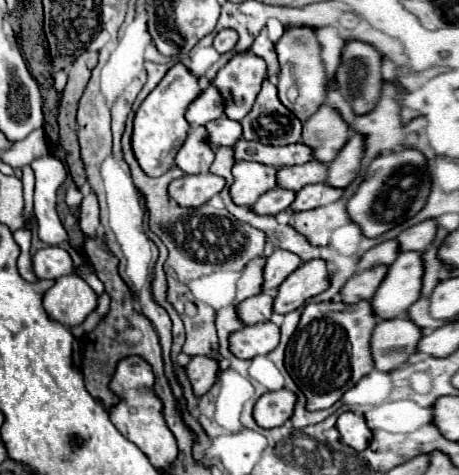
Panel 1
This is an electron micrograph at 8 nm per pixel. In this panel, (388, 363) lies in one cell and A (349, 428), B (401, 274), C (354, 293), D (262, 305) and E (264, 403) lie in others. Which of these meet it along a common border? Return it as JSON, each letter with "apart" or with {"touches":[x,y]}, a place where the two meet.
{"A":"apart","B":{"touches":[392,318]},"C":"apart","D":"apart","E":"apart"}

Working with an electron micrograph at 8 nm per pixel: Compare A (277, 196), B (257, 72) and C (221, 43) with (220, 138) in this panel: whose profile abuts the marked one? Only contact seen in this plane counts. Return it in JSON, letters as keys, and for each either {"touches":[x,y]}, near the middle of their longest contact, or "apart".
{"A":"apart","B":{"touches":[231,118]},"C":"apart"}

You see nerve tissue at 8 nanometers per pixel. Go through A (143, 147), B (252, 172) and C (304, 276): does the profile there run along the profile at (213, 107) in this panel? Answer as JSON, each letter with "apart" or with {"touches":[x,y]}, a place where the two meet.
{"A":{"touches":[188,107]},"B":"apart","C":"apart"}

